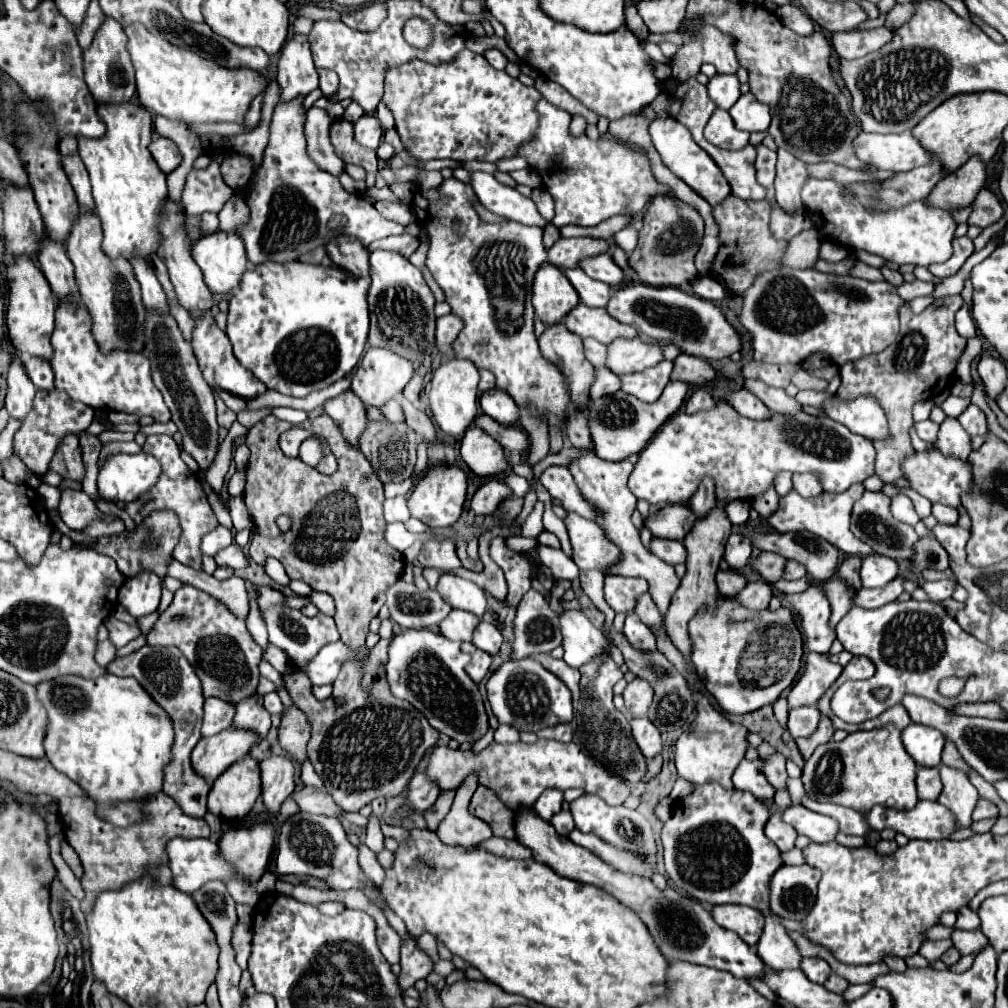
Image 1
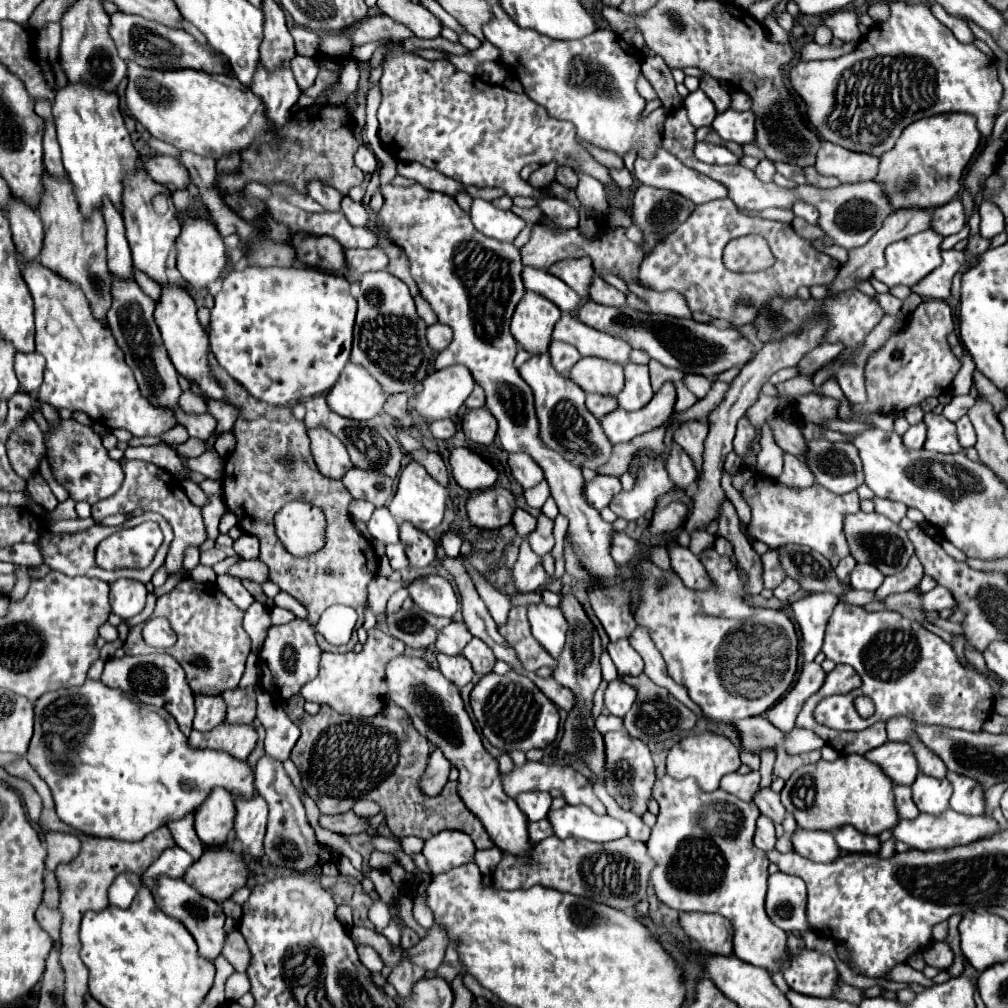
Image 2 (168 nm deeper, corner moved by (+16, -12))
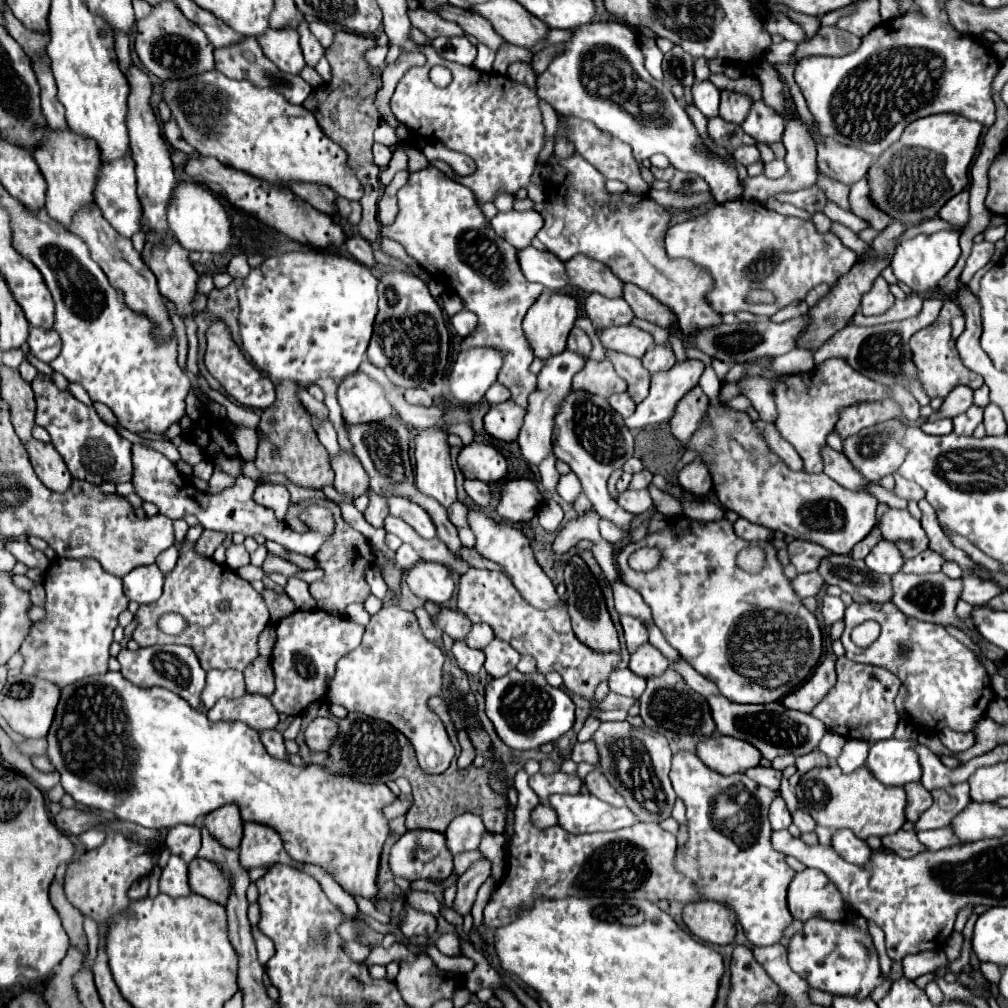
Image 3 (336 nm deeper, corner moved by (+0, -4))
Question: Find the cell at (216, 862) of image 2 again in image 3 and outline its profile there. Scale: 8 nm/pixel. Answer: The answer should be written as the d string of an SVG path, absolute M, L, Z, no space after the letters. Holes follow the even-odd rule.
M196 858L190 864L190 888L194 894L200 894L216 904L226 906L228 896L232 892L232 876L224 872L224 868L206 858Z

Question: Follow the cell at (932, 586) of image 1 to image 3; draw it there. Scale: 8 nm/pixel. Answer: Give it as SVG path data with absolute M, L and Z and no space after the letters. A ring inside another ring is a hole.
M962 576L962 594L960 594L962 600L974 606L982 606L998 594L1000 594L1000 588L996 588L994 584L988 584L986 580L978 580L976 576Z

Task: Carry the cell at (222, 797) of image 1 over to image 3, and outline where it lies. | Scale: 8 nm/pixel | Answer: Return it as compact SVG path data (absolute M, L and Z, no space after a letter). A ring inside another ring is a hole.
M224 804L222 808L210 812L204 818L206 828L216 834L216 840L220 840L220 844L224 844L226 848L238 848L240 840L242 840L242 816L240 816L240 808L236 804Z

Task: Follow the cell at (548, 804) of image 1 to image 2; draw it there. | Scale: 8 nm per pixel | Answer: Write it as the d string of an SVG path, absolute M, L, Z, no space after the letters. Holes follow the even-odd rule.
M522 792L520 796L516 796L516 804L530 822L538 822L546 818L552 806L552 796L548 792Z

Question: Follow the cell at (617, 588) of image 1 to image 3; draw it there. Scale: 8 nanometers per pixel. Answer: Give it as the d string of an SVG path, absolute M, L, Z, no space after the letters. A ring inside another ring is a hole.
M620 616L620 622L622 622L622 628L624 628L624 638L626 638L626 646L628 646L628 652L632 654L640 644L648 642L648 632L644 628L644 624L634 618L634 616Z

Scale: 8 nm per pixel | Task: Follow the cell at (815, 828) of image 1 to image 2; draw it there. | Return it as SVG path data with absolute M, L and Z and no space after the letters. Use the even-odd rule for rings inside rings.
M798 830L792 836L794 850L814 862L832 862L840 856L840 848L832 832L808 832Z

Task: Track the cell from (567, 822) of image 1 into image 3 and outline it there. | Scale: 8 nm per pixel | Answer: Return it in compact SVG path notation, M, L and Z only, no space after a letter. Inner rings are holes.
M538 804L538 806L532 810L532 822L534 822L534 826L538 826L538 828L548 828L548 826L558 824L558 818L556 818L554 808L548 808L548 804Z

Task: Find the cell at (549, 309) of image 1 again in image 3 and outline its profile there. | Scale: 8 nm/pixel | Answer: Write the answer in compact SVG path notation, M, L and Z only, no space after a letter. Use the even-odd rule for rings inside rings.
M544 288L544 292L538 296L538 300L530 306L530 310L524 316L524 332L526 332L528 342L534 348L534 356L548 360L548 358L564 352L568 334L570 334L576 318L578 318L578 304L572 296Z

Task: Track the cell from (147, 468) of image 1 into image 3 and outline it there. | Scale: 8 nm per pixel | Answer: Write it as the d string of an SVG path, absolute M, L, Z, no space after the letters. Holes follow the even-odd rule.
M38 374L32 382L36 394L36 424L52 436L54 448L64 458L72 478L90 484L122 484L132 480L132 444L122 438L112 426L104 424L92 406L82 404L70 392L60 392L50 376Z

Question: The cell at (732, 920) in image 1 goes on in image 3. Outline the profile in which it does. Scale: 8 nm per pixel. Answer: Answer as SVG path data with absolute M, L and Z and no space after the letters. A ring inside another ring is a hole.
M690 902L684 906L684 924L688 930L712 944L732 944L736 936L736 914L718 902Z

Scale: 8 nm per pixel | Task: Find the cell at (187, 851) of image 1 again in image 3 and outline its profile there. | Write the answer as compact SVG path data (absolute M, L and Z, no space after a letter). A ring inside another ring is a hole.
M186 824L174 826L168 832L166 846L172 854L180 856L186 864L190 864L200 850L200 830L196 826L186 826Z

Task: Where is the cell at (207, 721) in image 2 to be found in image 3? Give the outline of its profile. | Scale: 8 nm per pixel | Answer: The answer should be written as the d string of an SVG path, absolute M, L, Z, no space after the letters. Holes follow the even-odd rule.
M210 672L206 676L206 688L202 692L202 702L210 710L220 698L238 700L246 694L242 672Z

